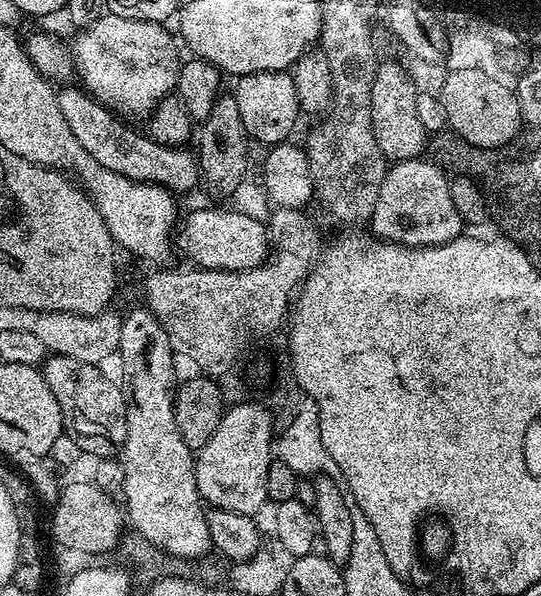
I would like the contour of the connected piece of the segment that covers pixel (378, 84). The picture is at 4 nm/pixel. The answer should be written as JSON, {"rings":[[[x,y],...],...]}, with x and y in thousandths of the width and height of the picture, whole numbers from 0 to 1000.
{"rings":[[[708,101],[695,111],[689,136],[682,138],[682,198],[689,208],[689,232],[713,272],[767,270],[786,250],[786,210],[778,205],[778,190],[771,185],[771,149],[756,131],[756,122],[726,102]]]}

